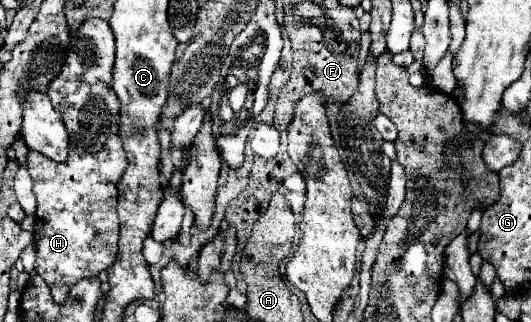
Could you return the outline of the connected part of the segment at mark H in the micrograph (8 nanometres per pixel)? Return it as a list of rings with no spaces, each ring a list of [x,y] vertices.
[[[89,18],[85,20],[79,30],[71,32],[69,34],[69,52],[67,52],[67,60],[61,68],[61,72],[51,80],[49,88],[47,88],[47,96],[53,104],[53,108],[61,114],[63,122],[65,122],[65,128],[69,132],[69,158],[67,162],[53,162],[49,158],[45,158],[43,154],[39,154],[37,150],[29,150],[27,154],[27,170],[33,178],[33,192],[37,196],[37,212],[35,212],[35,248],[37,248],[37,260],[35,260],[35,272],[49,284],[51,288],[51,296],[57,304],[61,304],[71,286],[75,282],[79,282],[81,278],[89,278],[89,276],[97,276],[101,270],[107,270],[115,260],[117,260],[117,238],[119,238],[119,220],[117,220],[117,202],[119,202],[119,192],[117,192],[117,182],[121,178],[121,174],[125,172],[125,166],[127,166],[127,158],[125,158],[125,150],[121,146],[121,138],[119,138],[119,98],[115,96],[113,88],[111,88],[111,82],[113,82],[113,64],[115,64],[115,38],[113,38],[113,30],[109,26],[107,20],[101,20],[101,18]]]

